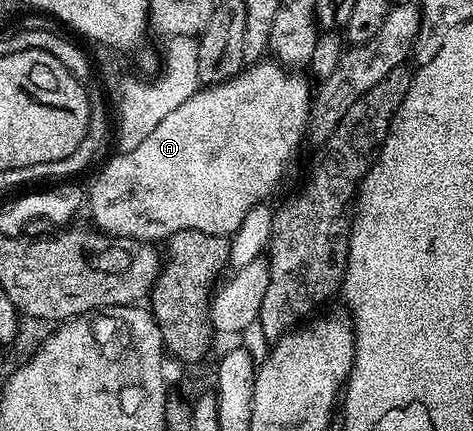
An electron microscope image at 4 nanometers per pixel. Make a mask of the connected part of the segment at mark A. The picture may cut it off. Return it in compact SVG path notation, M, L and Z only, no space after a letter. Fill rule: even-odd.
M253 61L248 64L238 75L235 75L223 81L212 85L205 85L198 89L179 109L171 109L159 125L155 125L155 130L148 135L140 145L135 145L135 149L122 151L114 154L114 159L102 169L97 175L97 180L93 183L93 192L87 195L87 212L93 220L92 226L98 231L105 231L109 235L118 235L128 239L140 239L143 243L152 241L168 240L169 236L186 231L187 229L199 229L203 233L212 235L232 236L234 231L239 229L245 214L255 206L264 204L265 199L277 187L277 182L285 175L285 170L289 167L289 162L297 155L297 146L301 139L306 138L307 128L309 126L309 108L311 106L311 87L309 91L310 80L301 75L296 75L296 70L286 69L280 62L263 63L265 61Z

